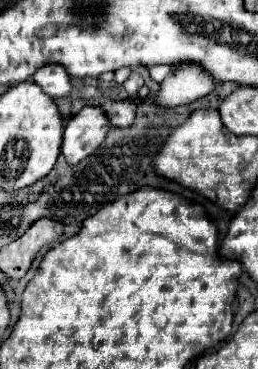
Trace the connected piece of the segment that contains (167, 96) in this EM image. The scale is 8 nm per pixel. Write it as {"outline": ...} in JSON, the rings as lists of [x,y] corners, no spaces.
{"outline":[[[181,66],[175,76],[169,76],[161,82],[159,92],[155,94],[155,102],[159,106],[181,106],[189,104],[213,90],[215,82],[197,66]]]}

